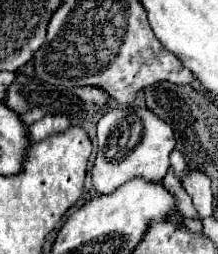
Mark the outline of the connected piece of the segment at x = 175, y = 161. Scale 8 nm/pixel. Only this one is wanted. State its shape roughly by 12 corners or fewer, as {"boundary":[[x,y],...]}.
{"boundary":[[178,149],[170,156],[170,165],[179,180],[186,175],[187,166]]}

